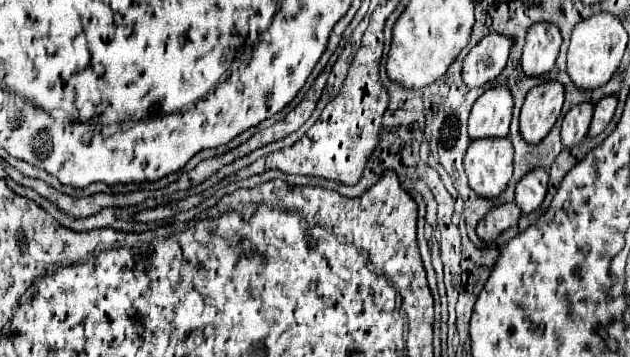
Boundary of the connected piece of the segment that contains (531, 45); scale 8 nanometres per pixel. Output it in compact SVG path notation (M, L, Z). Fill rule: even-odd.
M536 23L528 29L522 53L522 69L528 77L544 77L556 65L562 37L556 25Z

